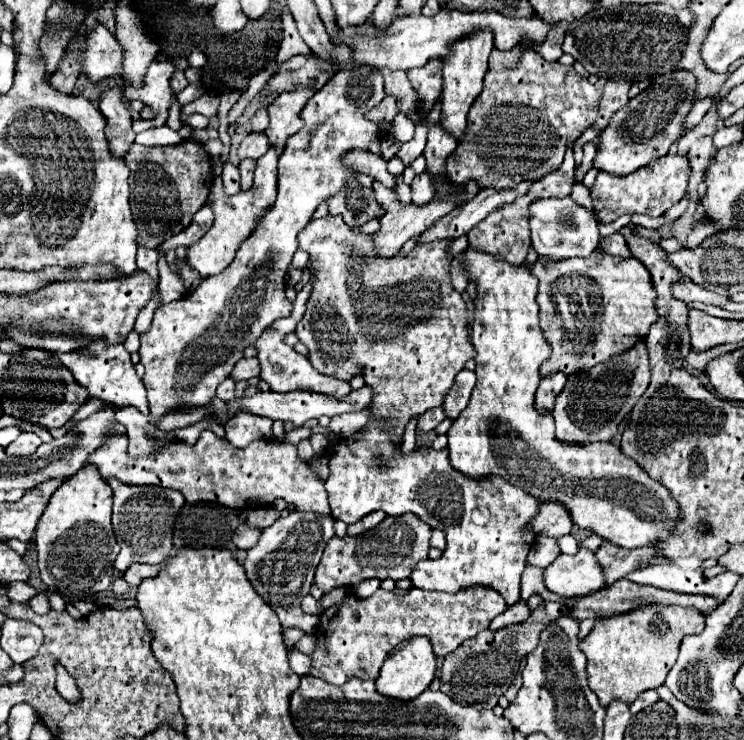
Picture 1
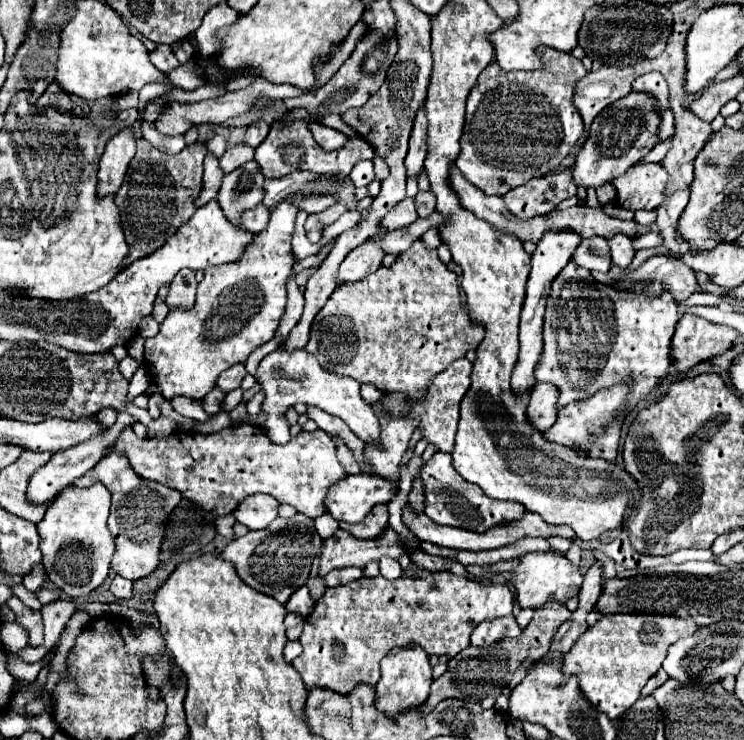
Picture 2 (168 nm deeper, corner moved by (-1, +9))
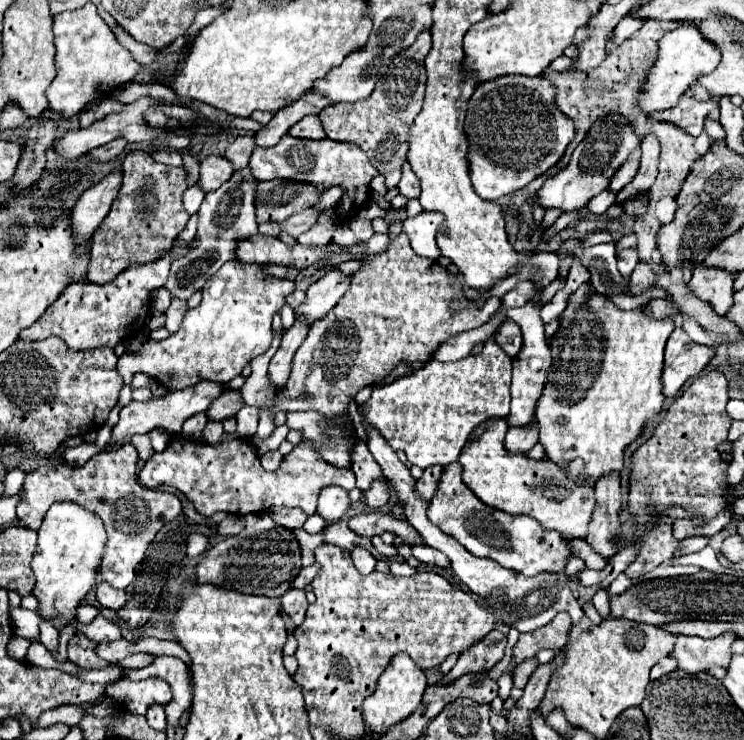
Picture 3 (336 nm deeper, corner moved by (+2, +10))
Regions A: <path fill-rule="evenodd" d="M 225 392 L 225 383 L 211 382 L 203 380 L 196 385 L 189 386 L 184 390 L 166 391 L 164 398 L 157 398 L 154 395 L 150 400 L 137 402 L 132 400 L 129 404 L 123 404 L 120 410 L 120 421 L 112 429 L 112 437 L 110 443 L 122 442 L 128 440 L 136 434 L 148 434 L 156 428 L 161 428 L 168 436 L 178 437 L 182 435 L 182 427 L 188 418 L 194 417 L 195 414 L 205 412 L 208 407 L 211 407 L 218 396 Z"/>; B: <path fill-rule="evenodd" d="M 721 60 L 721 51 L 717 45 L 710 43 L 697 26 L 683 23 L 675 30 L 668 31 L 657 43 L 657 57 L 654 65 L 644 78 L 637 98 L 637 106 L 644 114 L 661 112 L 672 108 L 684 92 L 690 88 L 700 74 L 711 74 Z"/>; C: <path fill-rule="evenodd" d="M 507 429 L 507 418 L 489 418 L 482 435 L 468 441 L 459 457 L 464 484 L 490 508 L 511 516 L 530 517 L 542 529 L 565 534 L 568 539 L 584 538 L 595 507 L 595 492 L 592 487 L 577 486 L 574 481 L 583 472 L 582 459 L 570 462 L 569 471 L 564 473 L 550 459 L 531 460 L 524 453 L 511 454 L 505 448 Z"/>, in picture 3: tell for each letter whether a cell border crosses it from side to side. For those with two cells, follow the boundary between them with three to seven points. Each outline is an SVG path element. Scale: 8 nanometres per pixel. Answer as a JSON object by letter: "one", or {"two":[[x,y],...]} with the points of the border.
{"A":"one","B":"one","C":"one"}

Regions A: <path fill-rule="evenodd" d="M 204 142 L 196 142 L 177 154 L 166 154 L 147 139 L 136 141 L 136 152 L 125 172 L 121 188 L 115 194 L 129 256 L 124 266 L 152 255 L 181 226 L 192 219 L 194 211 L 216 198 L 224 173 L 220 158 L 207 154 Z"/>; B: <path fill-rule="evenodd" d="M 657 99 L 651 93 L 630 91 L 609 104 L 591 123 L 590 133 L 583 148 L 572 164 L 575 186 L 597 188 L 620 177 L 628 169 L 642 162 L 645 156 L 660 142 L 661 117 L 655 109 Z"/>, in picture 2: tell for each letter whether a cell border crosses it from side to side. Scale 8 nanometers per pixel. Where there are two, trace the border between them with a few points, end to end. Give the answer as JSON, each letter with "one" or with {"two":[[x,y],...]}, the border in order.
{"A":{"two":[[207,154],[203,160],[201,189],[195,199],[197,208]]},"B":"one"}

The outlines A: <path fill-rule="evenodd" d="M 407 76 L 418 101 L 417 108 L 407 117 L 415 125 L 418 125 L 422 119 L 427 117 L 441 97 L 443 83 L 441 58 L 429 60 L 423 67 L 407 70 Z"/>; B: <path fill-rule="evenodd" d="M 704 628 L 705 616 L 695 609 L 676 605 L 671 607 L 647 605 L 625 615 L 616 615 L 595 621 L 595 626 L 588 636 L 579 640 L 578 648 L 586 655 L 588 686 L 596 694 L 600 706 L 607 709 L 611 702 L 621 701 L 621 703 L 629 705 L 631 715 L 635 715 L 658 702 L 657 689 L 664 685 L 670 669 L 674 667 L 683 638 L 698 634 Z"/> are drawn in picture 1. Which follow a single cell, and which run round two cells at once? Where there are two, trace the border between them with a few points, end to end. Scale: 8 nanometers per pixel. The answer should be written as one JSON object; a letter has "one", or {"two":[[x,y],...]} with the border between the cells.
{"A":"one","B":{"two":[[656,689],[645,689],[629,705]]}}

